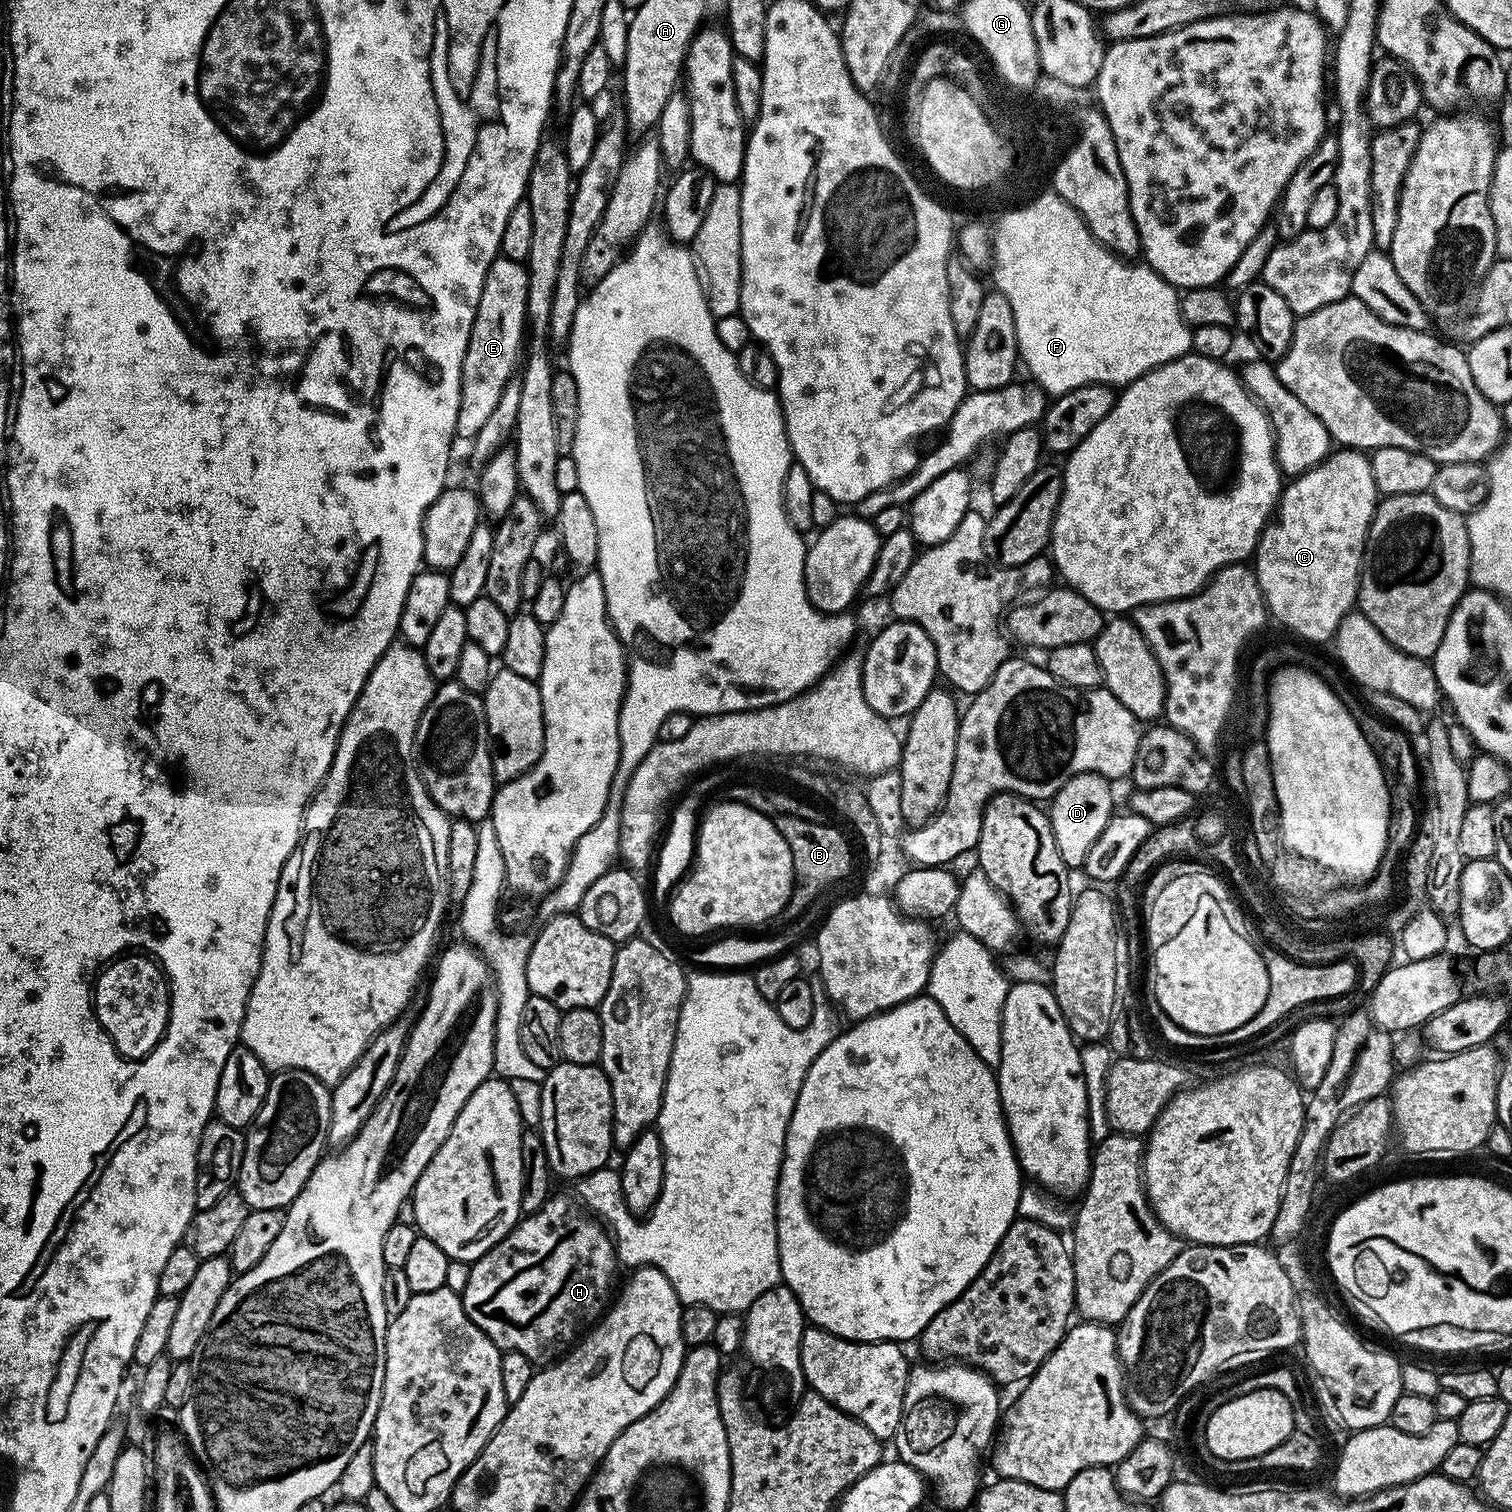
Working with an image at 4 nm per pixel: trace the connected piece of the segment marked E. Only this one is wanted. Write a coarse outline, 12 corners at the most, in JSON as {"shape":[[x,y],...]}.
{"shape":[[497,255],[462,358],[471,442],[526,348],[528,270]]}

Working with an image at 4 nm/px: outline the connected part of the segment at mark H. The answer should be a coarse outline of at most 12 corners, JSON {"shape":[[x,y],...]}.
{"shape":[[549,1195],[471,1261],[466,1314],[555,1361],[617,1287],[608,1229]]}

